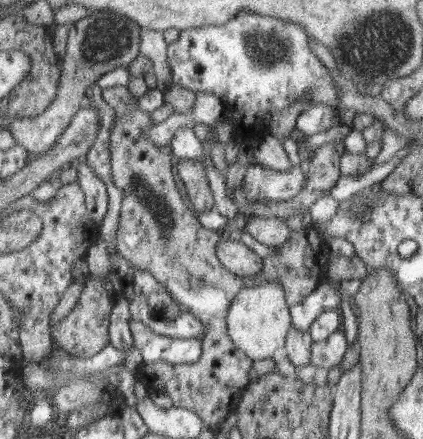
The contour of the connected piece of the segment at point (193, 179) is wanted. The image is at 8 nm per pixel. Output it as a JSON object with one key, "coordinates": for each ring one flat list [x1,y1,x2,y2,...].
{"coordinates":[[179,159,177,172,179,172,179,178,185,186,187,198,195,207,195,212,209,213,215,203,206,169,202,163,194,159]]}

